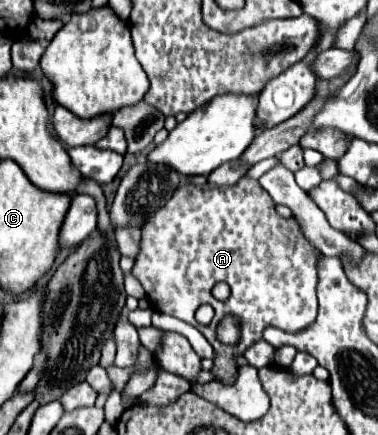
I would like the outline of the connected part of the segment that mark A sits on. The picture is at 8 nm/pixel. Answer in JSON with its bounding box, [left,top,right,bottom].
[133,177,319,383]

